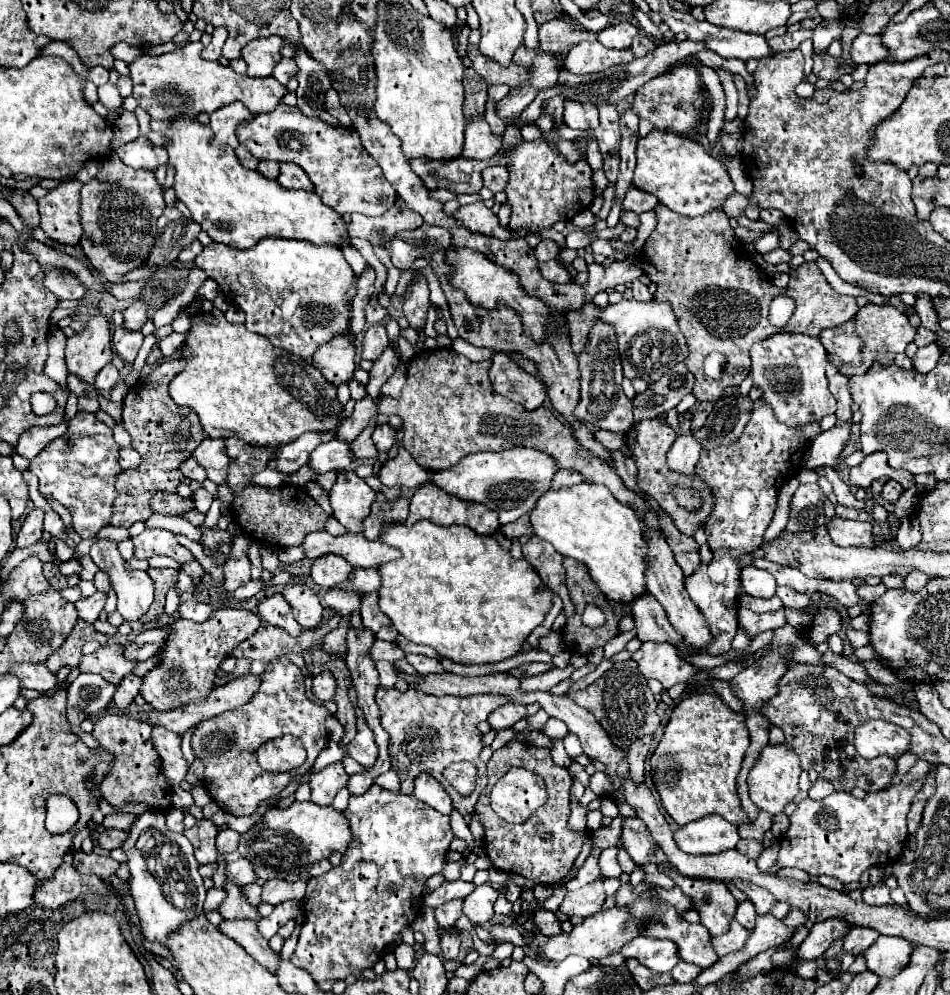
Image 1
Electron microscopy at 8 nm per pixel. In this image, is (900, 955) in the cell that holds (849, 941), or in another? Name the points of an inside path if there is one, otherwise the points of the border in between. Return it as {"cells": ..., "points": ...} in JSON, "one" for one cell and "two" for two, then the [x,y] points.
{"cells":"two","points":[[862,953],[864,950],[870,948],[872,944],[875,944],[876,940],[878,939],[878,936],[881,935]]}

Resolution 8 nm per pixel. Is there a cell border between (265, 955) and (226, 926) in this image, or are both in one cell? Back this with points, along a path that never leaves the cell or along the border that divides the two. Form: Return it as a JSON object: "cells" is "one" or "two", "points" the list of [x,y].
{"cells":"one","points":[[246,938]]}

